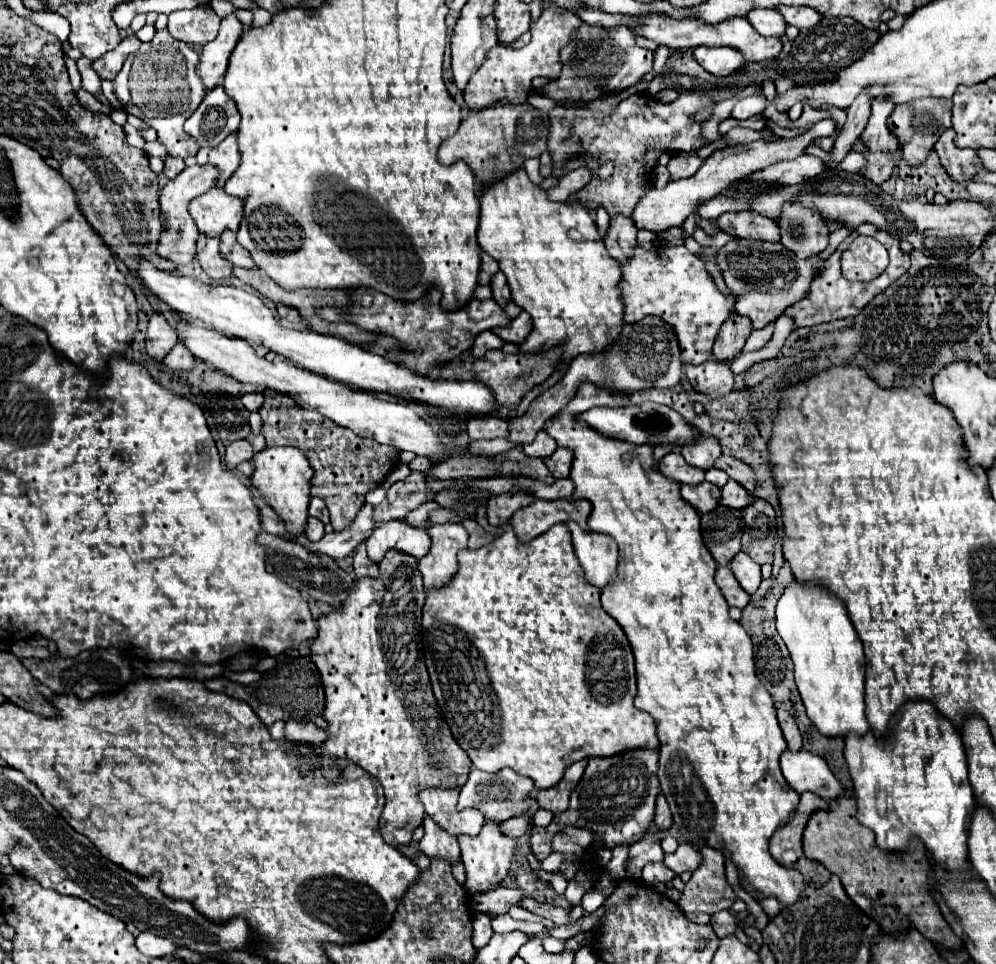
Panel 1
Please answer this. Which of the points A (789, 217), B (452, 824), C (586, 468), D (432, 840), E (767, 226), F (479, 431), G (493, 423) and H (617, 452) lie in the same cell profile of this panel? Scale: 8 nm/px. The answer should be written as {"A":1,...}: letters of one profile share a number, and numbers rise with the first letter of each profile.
{"A":1,"B":2,"C":3,"D":4,"E":5,"F":6,"G":6,"H":3}

